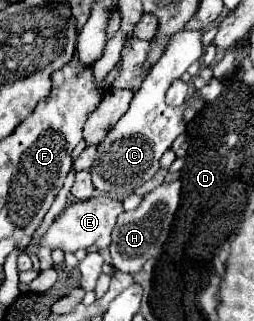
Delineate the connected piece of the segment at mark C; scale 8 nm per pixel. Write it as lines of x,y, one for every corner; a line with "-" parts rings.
178,32
168,40
166,52
162,54
162,60
154,64
146,80
142,82
140,90
130,102
128,112
110,128
110,132
104,136
102,144
98,144
98,156
90,168
92,184
96,192
122,198
126,192
132,192
140,188
144,182
148,182
160,168
162,154
172,146
174,138
184,132
184,111
187,104
180,108
170,108
164,100
168,86
172,80
180,78
188,66
202,58
202,32

